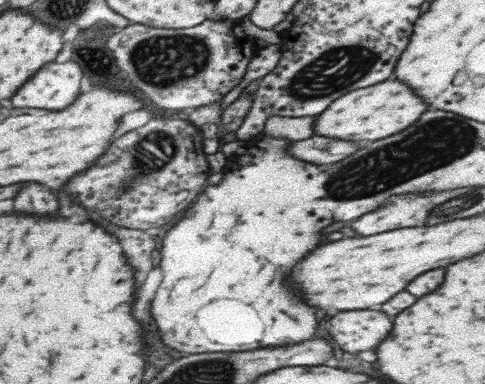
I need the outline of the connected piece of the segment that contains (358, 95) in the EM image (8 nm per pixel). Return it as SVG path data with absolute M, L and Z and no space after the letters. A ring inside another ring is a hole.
M389 78L381 84L359 88L353 92L347 92L345 96L337 98L319 114L313 122L313 132L319 136L329 136L329 138L339 138L339 140L379 140L387 138L395 132L401 132L409 124L417 120L425 112L425 106L403 86L401 82Z

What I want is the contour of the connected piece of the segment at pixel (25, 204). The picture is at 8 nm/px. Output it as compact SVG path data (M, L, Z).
M25 184L13 198L13 210L35 216L55 216L57 200L49 190L37 184Z

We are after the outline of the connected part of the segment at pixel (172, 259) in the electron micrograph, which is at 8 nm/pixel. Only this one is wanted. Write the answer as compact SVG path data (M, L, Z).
M261 138L263 144L255 144L255 142L247 142L245 144L245 152L241 156L241 176L239 176L239 170L229 170L223 174L223 180L221 184L217 186L209 186L205 188L193 208L185 210L183 212L183 218L173 226L173 228L167 228L161 232L161 238L163 238L163 248L161 248L161 262L159 262L159 268L161 268L161 282L159 282L159 290L155 290L155 296L153 296L153 302L151 302L151 320L155 322L157 326L157 332L159 332L159 340L163 346L171 348L171 350L177 350L175 356L189 356L189 354L217 354L217 352L245 352L245 350L257 350L257 348L263 348L263 346L279 346L279 344L289 344L289 342L301 342L305 338L311 338L313 332L315 332L315 312L311 306L307 306L305 302L301 302L299 298L295 298L289 288L283 284L283 276L287 274L289 268L293 268L293 264L303 256L307 254L309 250L315 248L315 242L319 242L321 234L319 230L323 226L329 226L331 224L331 216L329 212L323 212L323 210L317 210L313 208L313 202L305 198L305 192L311 192L309 188L313 188L315 180L313 176L319 176L319 172L323 172L327 166L315 166L315 164L309 164L309 162L299 162L295 158L291 158L289 154L283 152L285 148L285 142L283 140L273 140L273 138Z

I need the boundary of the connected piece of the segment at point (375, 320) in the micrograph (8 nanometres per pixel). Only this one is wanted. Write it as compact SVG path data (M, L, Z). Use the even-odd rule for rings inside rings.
M373 310L337 312L329 320L329 334L345 352L375 350L375 346L389 334L391 322L385 314Z

